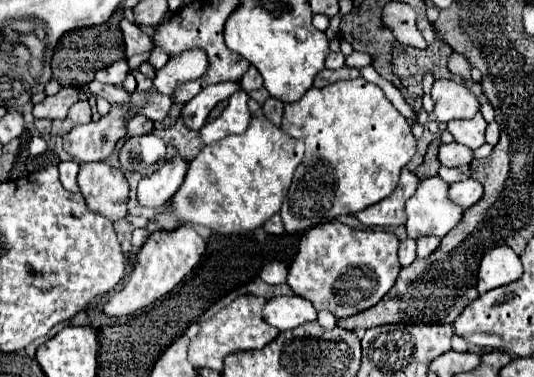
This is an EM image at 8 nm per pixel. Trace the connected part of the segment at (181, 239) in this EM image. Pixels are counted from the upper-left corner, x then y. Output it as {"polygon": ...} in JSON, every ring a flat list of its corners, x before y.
{"polygon":[[188,225,178,227,176,231,154,231,142,245,142,249,136,255,134,269,130,273,130,279,126,285,116,291,104,305,106,315,132,315,138,309,154,303,162,295,170,293,200,261,202,253,206,249,206,241]]}

